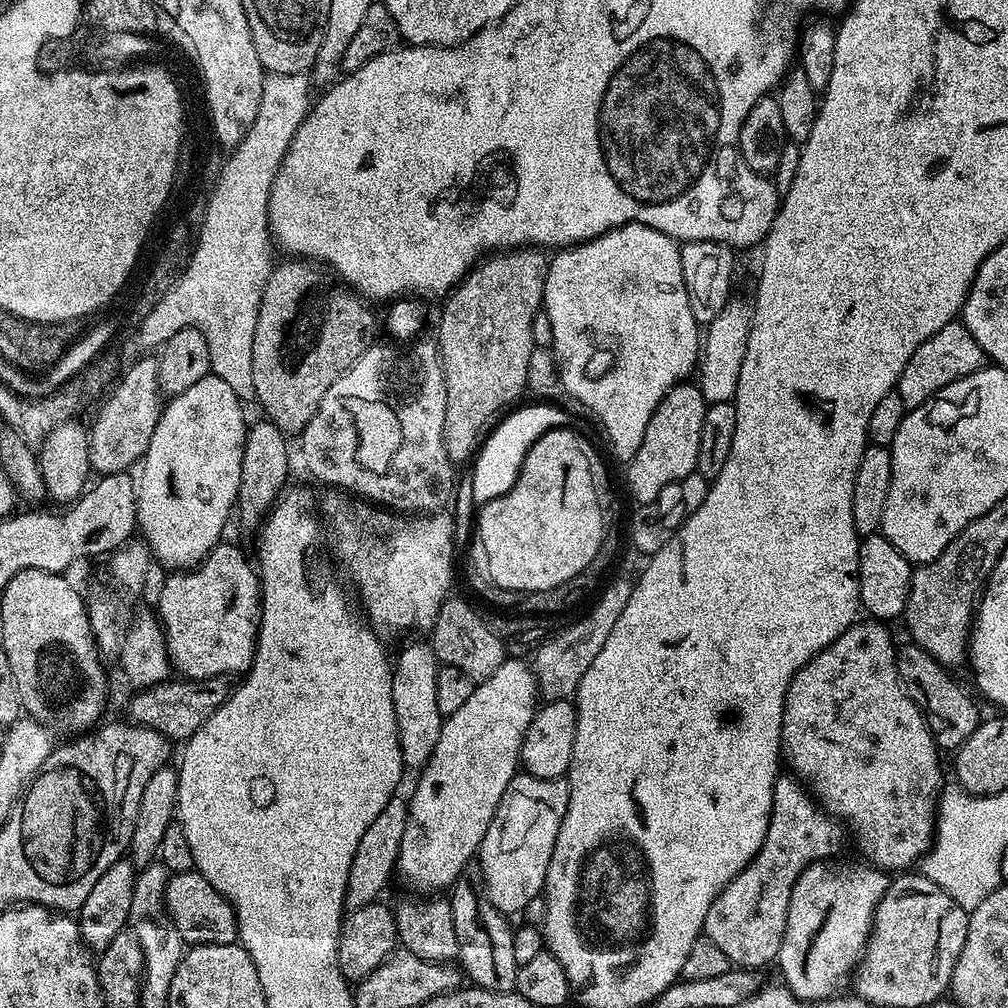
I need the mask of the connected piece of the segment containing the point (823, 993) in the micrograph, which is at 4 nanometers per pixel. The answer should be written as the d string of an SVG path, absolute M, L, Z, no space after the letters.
M818 860L802 870L790 894L778 965L783 983L799 1000L830 1000L845 991L844 983L849 983L864 955L876 907L890 890L889 877L867 862L832 863L836 862Z

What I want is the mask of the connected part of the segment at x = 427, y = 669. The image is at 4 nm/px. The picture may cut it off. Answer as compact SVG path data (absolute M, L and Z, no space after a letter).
M431 643L408 644L400 652L400 657L395 657L394 667L392 669L392 701L396 707L396 729L400 739L400 753L404 759L405 769L415 770L423 769L432 756L434 746L440 737L440 726L442 717L438 710L438 694L436 693L436 669L438 661L436 652Z

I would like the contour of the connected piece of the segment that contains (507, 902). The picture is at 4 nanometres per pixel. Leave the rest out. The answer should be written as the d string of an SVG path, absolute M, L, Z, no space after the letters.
M518 774L506 786L506 794L502 802L498 802L498 810L494 810L494 818L486 830L480 843L478 864L480 872L484 875L482 888L488 899L499 912L513 914L523 913L528 904L544 891L546 870L550 866L550 858L554 854L554 842L558 838L558 830L562 826L562 818L568 809L568 781L540 780L537 776Z

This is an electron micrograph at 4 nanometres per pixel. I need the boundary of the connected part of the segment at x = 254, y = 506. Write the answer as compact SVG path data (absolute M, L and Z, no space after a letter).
M260 418L256 425L249 427L244 441L244 453L238 477L238 516L248 528L259 529L272 505L280 499L288 480L288 444L286 434L267 418Z

